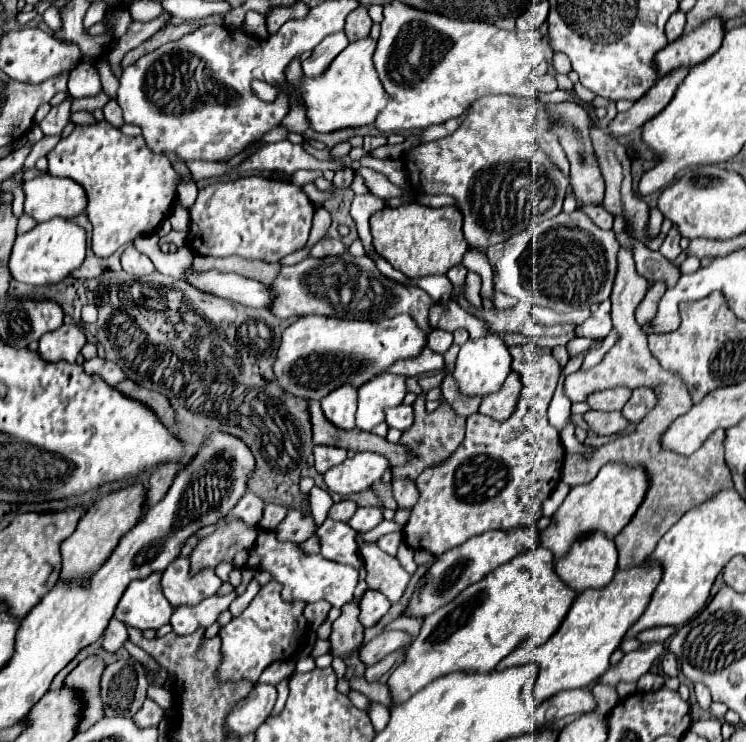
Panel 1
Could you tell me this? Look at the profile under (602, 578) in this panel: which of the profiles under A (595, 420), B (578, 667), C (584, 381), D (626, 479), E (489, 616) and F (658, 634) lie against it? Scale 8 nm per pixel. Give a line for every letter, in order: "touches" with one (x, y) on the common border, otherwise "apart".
A: apart
B: touches (601, 587)
C: touches (617, 551)
D: touches (581, 538)
E: touches (562, 578)
F: apart

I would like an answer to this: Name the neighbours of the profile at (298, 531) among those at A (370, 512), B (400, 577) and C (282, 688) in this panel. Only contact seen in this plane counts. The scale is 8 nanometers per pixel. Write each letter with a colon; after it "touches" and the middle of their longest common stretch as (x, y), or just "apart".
A: apart
B: apart
C: apart

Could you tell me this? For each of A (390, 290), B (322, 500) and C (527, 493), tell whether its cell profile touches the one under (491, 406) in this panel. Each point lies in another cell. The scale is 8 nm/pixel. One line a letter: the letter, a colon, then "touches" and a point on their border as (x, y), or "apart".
A: apart
B: apart
C: touches (515, 405)

